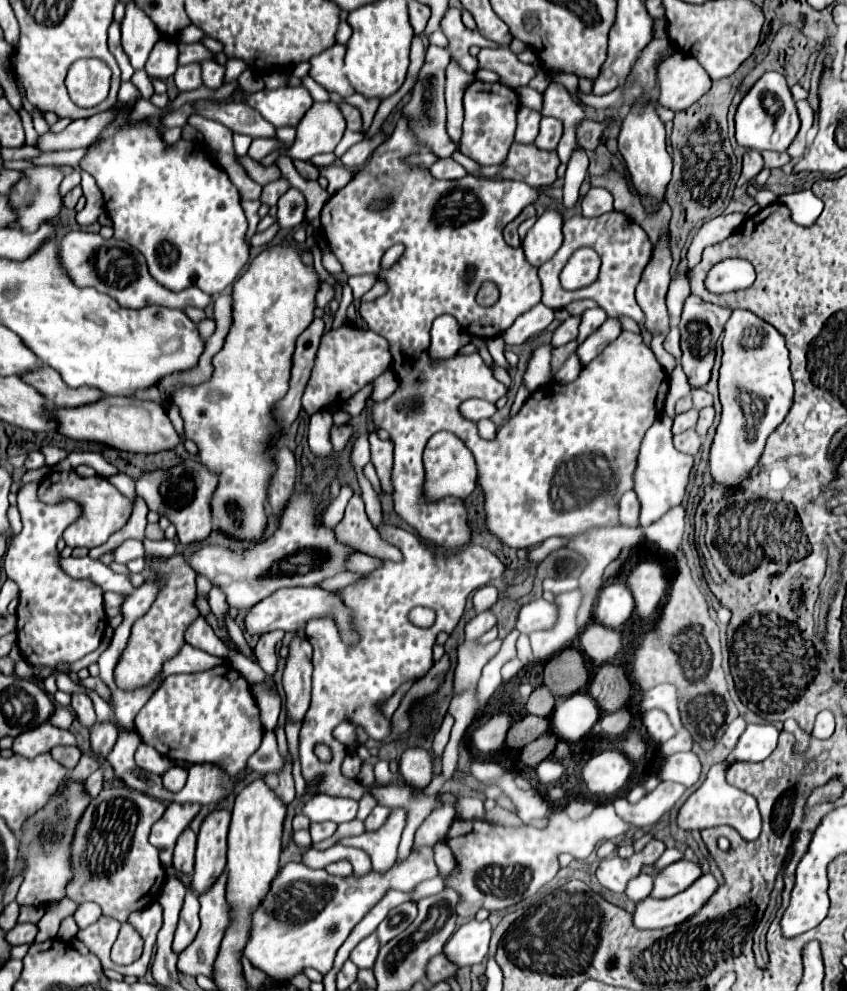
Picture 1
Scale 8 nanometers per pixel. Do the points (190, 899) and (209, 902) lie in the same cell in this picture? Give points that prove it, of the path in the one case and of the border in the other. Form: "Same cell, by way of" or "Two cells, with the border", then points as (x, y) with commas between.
Two cells, with the border (177, 954), (182, 953), (194, 941), (199, 931), (201, 921), (199, 920), (200, 902), (198, 895)

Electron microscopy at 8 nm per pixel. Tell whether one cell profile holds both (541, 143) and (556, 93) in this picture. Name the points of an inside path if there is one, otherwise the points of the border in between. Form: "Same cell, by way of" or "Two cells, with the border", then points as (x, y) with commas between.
Two cells, with the border (541, 116), (555, 117), (556, 119), (559, 119), (562, 122), (563, 135), (560, 139), (557, 150)

